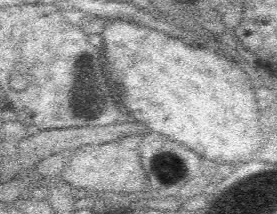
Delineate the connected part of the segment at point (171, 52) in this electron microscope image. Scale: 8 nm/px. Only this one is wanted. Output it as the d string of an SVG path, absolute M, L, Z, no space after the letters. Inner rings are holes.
M131 20L107 22L103 28L103 44L105 58L109 62L109 78L117 82L117 104L129 108L127 111L131 112L131 118L145 122L148 131L169 136L171 140L185 144L201 156L214 160L223 177L229 175L239 164L254 160L253 152L261 144L261 132L257 124L257 108L261 106L255 106L255 90L239 66L240 60L235 62L227 52L199 48L187 40L163 34L151 26Z

